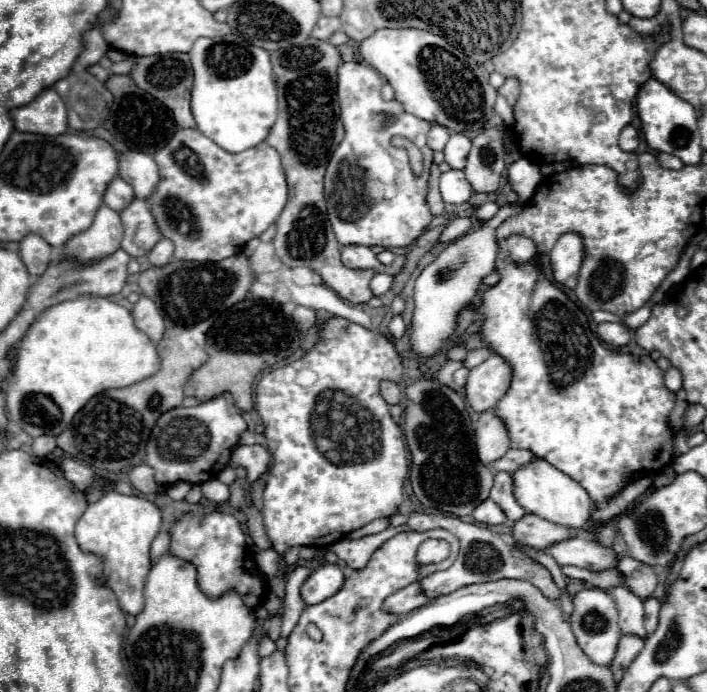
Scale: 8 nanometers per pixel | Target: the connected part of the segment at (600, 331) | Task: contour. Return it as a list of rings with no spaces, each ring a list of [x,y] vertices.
[[[599,323],[597,325],[597,335],[615,347],[623,347],[631,339],[631,331],[623,323]]]

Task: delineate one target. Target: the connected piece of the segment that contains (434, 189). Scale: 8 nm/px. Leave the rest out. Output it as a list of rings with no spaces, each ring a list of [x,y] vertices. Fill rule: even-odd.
[[[431,165],[431,175],[429,175],[429,193],[427,193],[427,205],[431,209],[431,213],[443,213],[443,199],[441,199],[441,193],[439,193],[439,167],[437,165]]]

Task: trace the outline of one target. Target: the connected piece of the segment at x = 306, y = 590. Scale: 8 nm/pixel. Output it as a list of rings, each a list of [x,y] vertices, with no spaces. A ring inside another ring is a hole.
[[[321,565],[301,587],[301,597],[307,605],[321,603],[335,595],[345,581],[345,573],[341,565]]]

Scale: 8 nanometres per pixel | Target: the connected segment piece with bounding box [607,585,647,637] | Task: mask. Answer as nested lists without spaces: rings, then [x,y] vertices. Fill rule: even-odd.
[[[625,585],[619,587],[611,587],[607,591],[613,601],[615,607],[619,611],[619,627],[621,633],[631,633],[631,635],[639,635],[639,637],[647,637],[645,627],[643,627],[643,601],[631,593],[631,589],[627,589]]]

